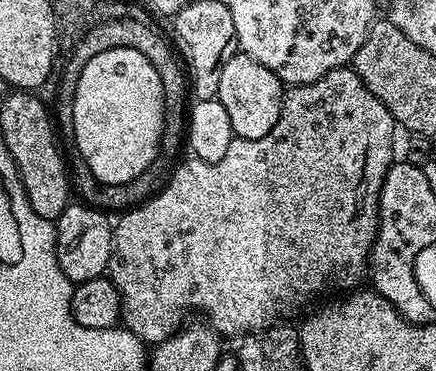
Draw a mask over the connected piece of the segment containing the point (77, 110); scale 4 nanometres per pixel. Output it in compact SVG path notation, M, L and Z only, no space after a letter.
M117 47L111 48L110 51L100 52L99 56L88 61L87 66L83 68L82 75L79 76L78 87L75 88L74 116L71 119L71 125L73 125L73 142L77 145L78 152L81 153L80 161L85 163L102 186L127 184L135 180L135 176L139 176L151 163L158 161L159 151L163 146L161 136L164 128L163 84L155 68L151 66L151 60L147 60L147 57L143 56L142 52L137 52L135 48Z

